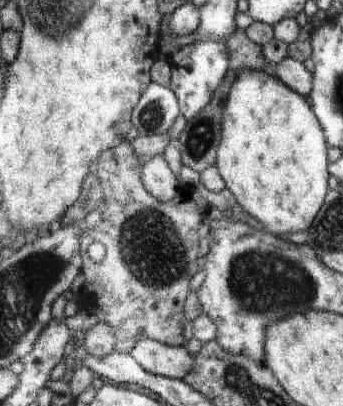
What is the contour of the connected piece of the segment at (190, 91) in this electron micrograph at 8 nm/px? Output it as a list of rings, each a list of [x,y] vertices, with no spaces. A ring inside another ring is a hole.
[[[195,40],[182,46],[169,59],[171,63],[169,88],[177,94],[178,104],[181,106],[181,113],[189,121],[199,111],[207,107],[211,102],[211,95],[223,81],[227,69],[229,69],[229,55],[227,55],[227,41]]]

